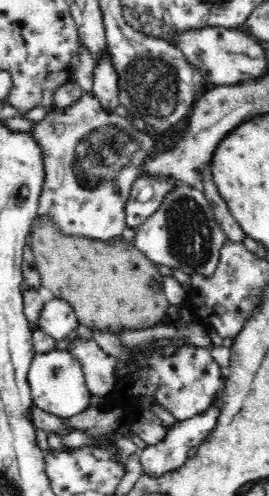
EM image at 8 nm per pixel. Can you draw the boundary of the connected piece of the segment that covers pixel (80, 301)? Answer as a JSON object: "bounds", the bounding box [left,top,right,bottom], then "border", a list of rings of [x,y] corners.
{"bounds":[30,217,170,338],"border":[[[38,217],[31,232],[30,246],[42,284],[73,307],[80,324],[121,338],[127,331],[151,329],[167,321],[170,304],[158,268],[122,235],[107,242],[64,236],[47,218]]]}

